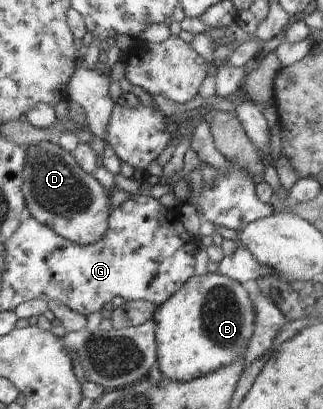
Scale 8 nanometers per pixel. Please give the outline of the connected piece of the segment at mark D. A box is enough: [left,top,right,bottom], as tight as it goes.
[22,140,115,245]

